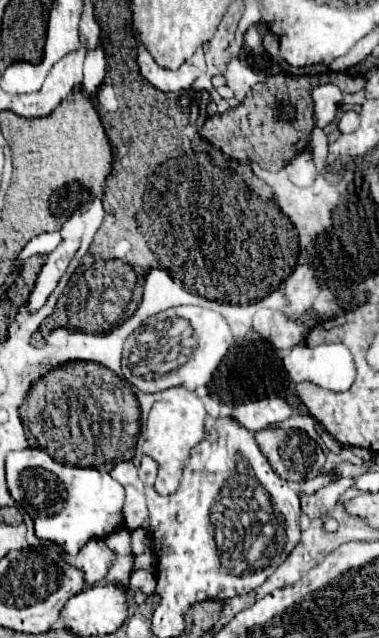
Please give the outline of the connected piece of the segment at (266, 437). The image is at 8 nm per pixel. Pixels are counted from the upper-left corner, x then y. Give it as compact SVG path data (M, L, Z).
M269 427L269 429L261 429L255 433L255 441L261 449L261 453L269 459L273 471L285 479L285 481L305 481L305 479L313 479L323 471L323 463L325 463L325 455L321 451L321 447L303 431L287 431L287 429L279 429L279 427Z

